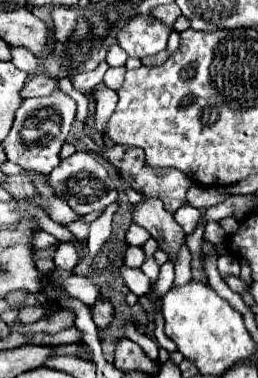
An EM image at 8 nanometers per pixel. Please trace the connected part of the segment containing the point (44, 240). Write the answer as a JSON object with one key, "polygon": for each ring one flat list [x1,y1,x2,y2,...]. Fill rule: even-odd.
{"polygon":[[41,230,32,237,32,244,35,249,45,249,57,244,57,239,53,235]]}

